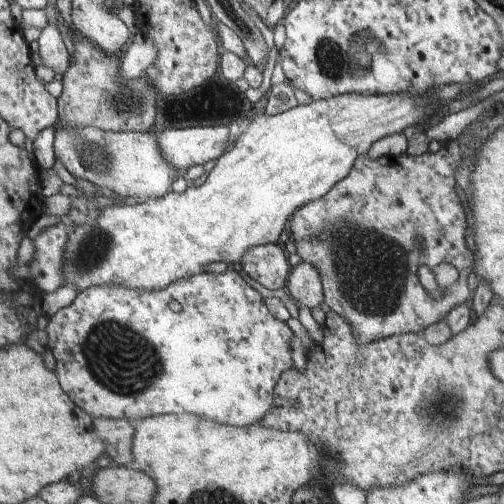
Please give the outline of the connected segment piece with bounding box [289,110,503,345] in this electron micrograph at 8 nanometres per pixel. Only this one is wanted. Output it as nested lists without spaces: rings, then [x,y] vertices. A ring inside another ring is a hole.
[[[499,110],[491,120],[486,124],[481,122],[474,121],[472,122],[466,130],[465,138],[453,139],[451,141],[446,141],[441,149],[435,153],[425,152],[421,155],[408,155],[407,153],[399,154],[391,158],[387,156],[380,157],[379,159],[375,156],[367,154],[361,156],[356,163],[356,166],[353,168],[353,171],[349,174],[348,178],[341,180],[341,183],[338,183],[329,193],[328,196],[321,198],[320,200],[314,201],[313,203],[307,204],[304,208],[297,210],[297,213],[292,217],[292,220],[289,225],[290,236],[293,238],[297,245],[298,254],[302,261],[309,261],[312,264],[315,264],[320,270],[320,274],[323,280],[324,285],[324,300],[326,305],[336,314],[339,314],[341,317],[347,320],[353,330],[357,332],[357,341],[360,344],[367,345],[372,341],[377,341],[383,338],[388,338],[392,335],[399,335],[404,333],[419,333],[425,329],[427,324],[431,322],[441,321],[441,318],[445,316],[445,308],[451,308],[451,306],[461,305],[464,301],[467,302],[469,297],[469,290],[467,290],[467,274],[471,272],[471,266],[473,266],[473,260],[471,260],[471,254],[469,250],[465,248],[465,242],[463,242],[463,234],[465,234],[465,222],[463,222],[463,208],[459,204],[459,198],[455,194],[455,182],[453,182],[453,170],[457,166],[457,162],[461,160],[463,156],[463,150],[469,152],[469,157],[466,157],[466,162],[469,162],[469,168],[478,160],[478,155],[480,151],[484,148],[488,137],[493,135],[501,126],[503,125],[503,113]],[[311,236],[317,236],[316,240],[311,241]],[[421,258],[421,264],[425,264],[430,270],[435,268],[439,262],[447,262],[455,268],[457,273],[459,273],[459,278],[457,280],[457,286],[455,286],[453,291],[448,295],[442,291],[440,294],[443,295],[443,298],[439,300],[441,306],[435,306],[435,314],[429,314],[429,298],[427,294],[423,292],[423,288],[415,282],[415,264],[417,260]]]

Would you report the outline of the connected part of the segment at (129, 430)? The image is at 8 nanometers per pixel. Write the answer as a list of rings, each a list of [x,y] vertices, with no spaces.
[[[96,418],[96,432],[107,446],[113,465],[132,466],[132,447],[136,436],[135,424],[126,419]]]

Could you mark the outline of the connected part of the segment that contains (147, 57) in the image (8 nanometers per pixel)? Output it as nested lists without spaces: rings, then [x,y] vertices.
[[[141,32],[135,34],[121,55],[121,77],[125,81],[142,77],[145,70],[154,64],[156,52],[157,49],[151,39],[145,39]]]

